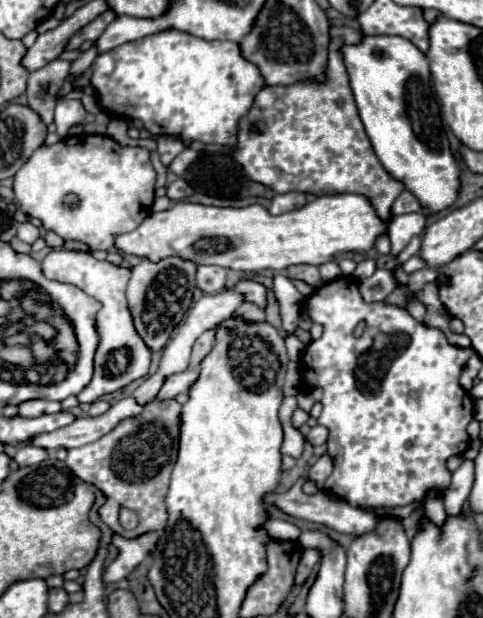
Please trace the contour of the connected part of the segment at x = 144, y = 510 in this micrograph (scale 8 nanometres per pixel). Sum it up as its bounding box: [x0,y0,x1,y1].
[65,399,181,539]

